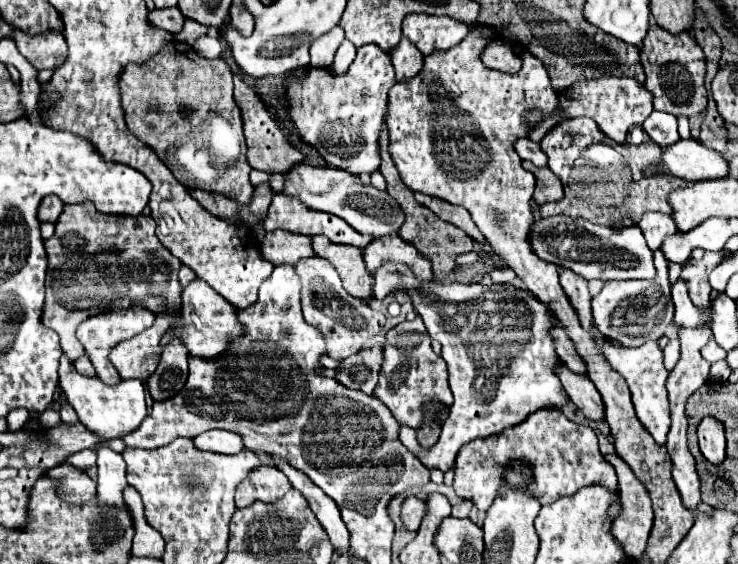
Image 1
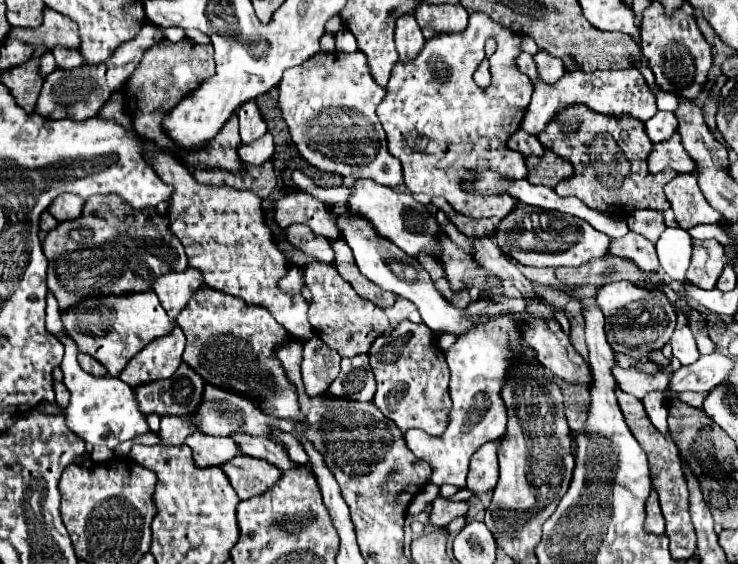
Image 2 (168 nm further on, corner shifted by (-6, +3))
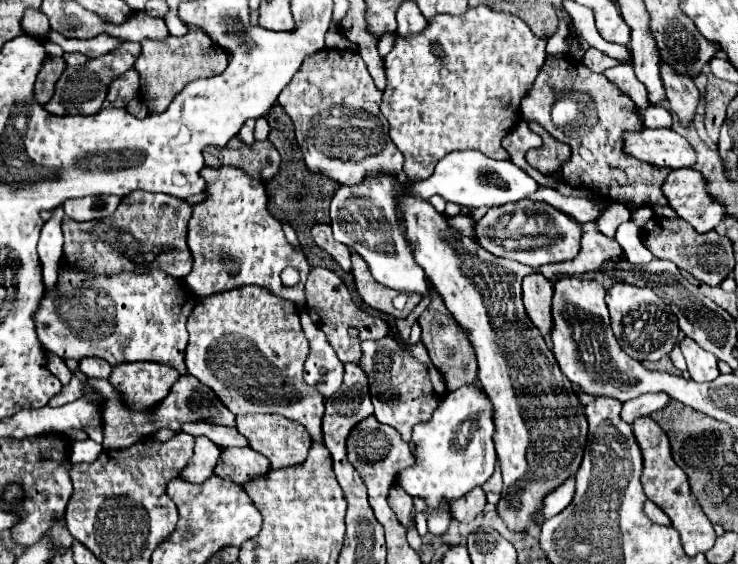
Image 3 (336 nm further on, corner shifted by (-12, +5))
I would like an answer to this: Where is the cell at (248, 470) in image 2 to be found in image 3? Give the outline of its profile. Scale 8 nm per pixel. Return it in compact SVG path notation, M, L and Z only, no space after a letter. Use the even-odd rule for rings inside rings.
M226 448L220 454L214 474L220 478L230 478L232 482L242 486L250 478L266 474L268 470L270 470L268 458L254 452L252 448Z

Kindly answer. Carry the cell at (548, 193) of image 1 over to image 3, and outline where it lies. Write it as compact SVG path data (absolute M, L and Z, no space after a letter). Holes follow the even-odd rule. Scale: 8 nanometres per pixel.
M528 124L532 128L532 132L536 132L538 136L542 136L542 146L540 148L534 148L534 150L528 150L526 154L526 160L530 162L532 168L536 168L538 172L560 172L560 166L562 162L566 162L570 158L570 146L564 144L564 142L556 142L554 136L550 136L540 124Z

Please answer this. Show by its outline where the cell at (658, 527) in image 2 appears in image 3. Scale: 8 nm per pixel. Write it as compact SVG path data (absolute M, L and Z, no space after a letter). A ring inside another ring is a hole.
M646 500L646 504L644 504L644 514L646 514L654 524L670 526L670 518L668 518L652 500Z

